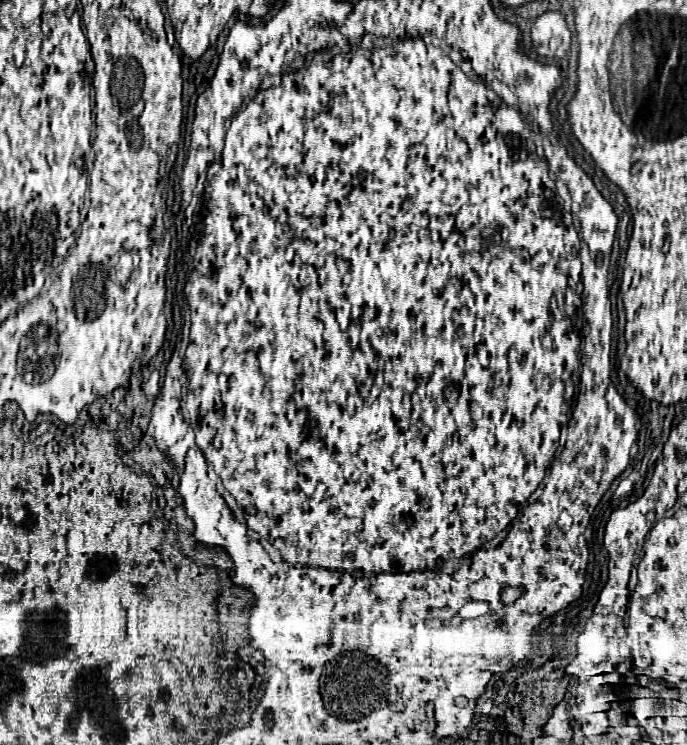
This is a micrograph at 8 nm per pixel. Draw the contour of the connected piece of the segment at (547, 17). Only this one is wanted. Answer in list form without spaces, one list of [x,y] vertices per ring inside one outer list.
[[[545,12],[533,24],[533,48],[547,58],[563,58],[571,48],[571,30],[561,12]]]

